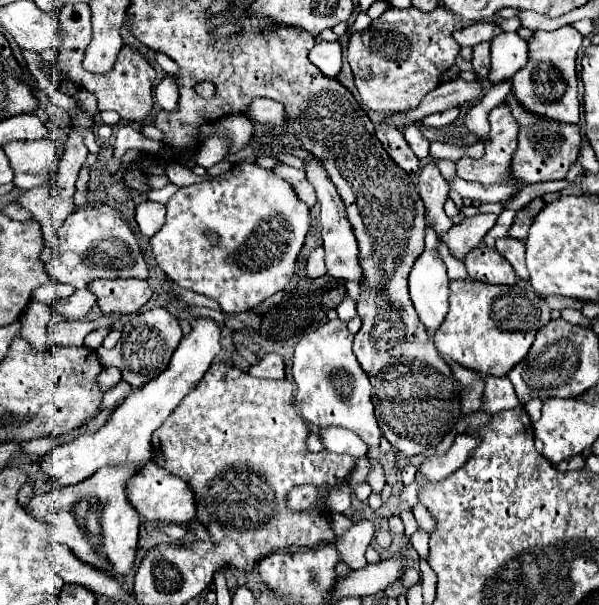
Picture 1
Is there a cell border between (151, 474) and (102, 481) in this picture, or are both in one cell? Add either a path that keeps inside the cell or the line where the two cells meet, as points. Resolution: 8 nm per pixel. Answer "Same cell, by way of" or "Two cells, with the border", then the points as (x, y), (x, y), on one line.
Two cells, with the border (141, 518), (128, 499), (126, 487), (128, 481), (136, 473), (139, 473), (145, 467), (145, 464)

